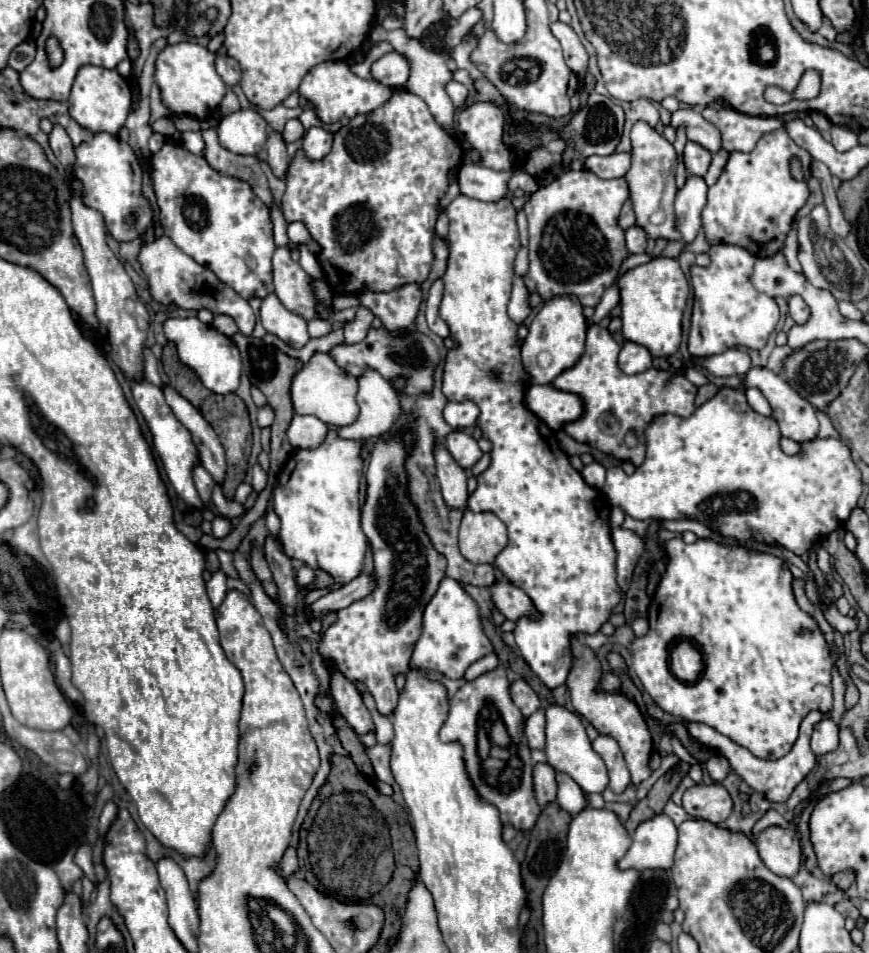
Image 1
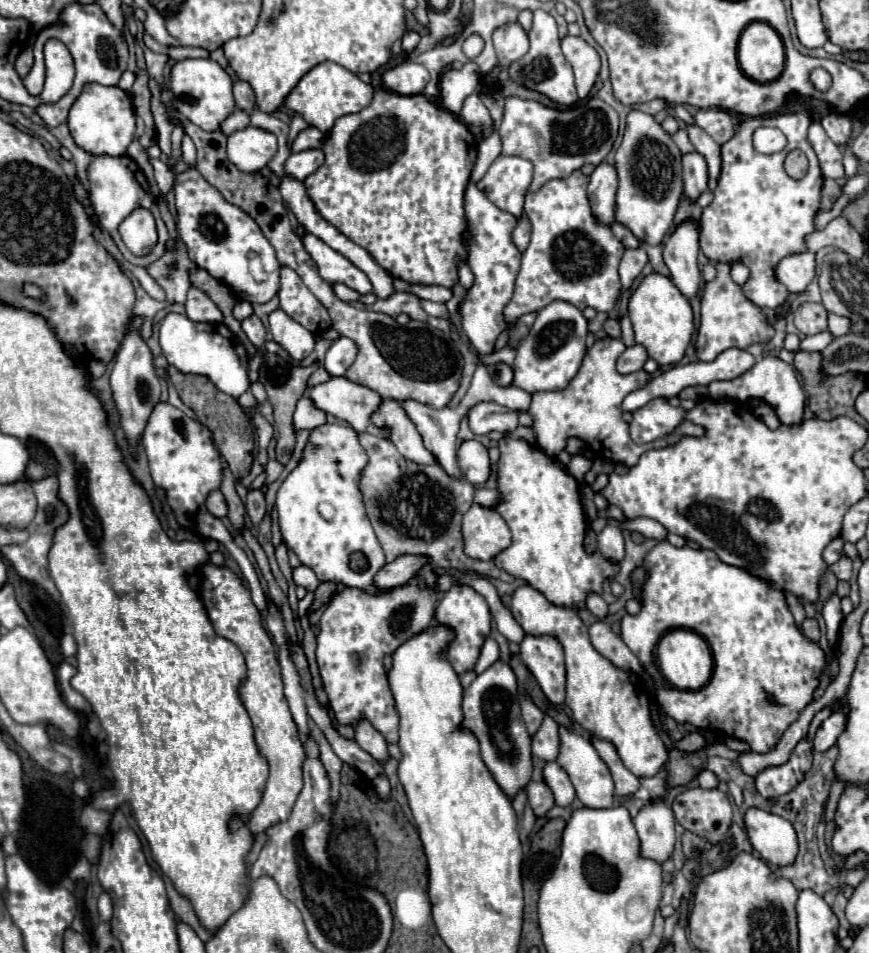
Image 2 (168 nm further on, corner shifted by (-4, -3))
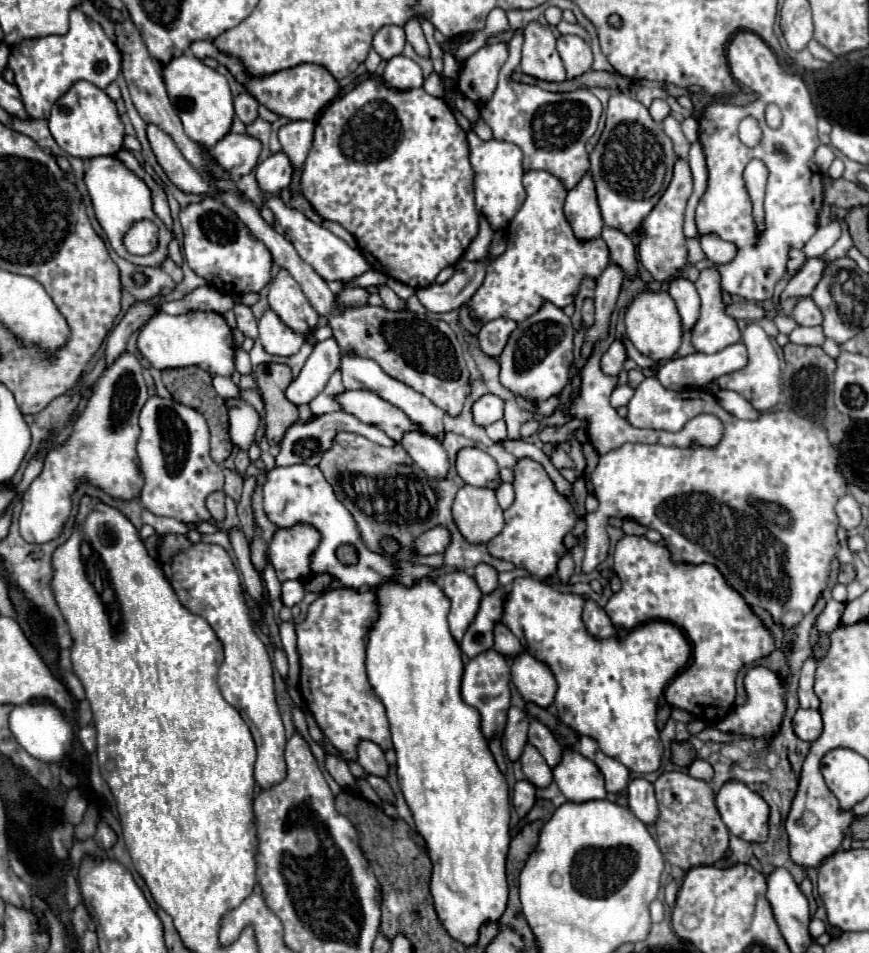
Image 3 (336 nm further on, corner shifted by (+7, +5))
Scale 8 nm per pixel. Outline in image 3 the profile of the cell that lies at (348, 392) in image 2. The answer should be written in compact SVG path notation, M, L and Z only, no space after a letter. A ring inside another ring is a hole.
M358 389L358 391L342 391L336 395L340 407L358 417L366 425L374 425L382 429L390 439L400 441L404 431L414 431L414 423L392 403L380 399L376 393Z

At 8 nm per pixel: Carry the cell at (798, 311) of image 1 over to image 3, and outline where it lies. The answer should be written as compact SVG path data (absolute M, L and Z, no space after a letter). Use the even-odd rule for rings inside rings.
M804 297L800 299L794 309L792 309L792 319L798 323L798 325L820 325L822 323L822 315L820 315L820 309L812 303L810 297Z

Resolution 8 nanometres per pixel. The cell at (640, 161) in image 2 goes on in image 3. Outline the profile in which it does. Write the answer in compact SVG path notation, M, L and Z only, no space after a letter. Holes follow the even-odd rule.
M626 93L612 95L606 111L606 129L590 153L590 169L594 173L604 223L626 235L636 233L668 189L672 179L670 163L674 165L674 161L676 153L672 151L672 143L668 145L662 125L652 121L648 109Z

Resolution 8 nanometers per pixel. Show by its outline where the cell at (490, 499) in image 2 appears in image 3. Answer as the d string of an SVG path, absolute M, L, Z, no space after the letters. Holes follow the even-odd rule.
M500 483L498 489L496 489L496 497L498 497L498 503L502 509L508 509L514 501L514 489L510 483Z

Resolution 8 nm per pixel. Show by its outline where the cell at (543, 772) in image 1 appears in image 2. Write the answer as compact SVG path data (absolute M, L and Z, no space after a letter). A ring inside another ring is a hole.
M531 781L527 785L527 797L529 797L529 805L531 805L531 809L537 817L543 817L555 805L553 795L551 795L549 787L543 781L541 783Z

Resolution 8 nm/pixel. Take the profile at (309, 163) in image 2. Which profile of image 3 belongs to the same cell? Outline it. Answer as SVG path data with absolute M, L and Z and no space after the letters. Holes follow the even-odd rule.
M284 151L270 155L256 169L256 179L264 193L276 195L280 189L292 183L292 177L294 177L294 165Z

